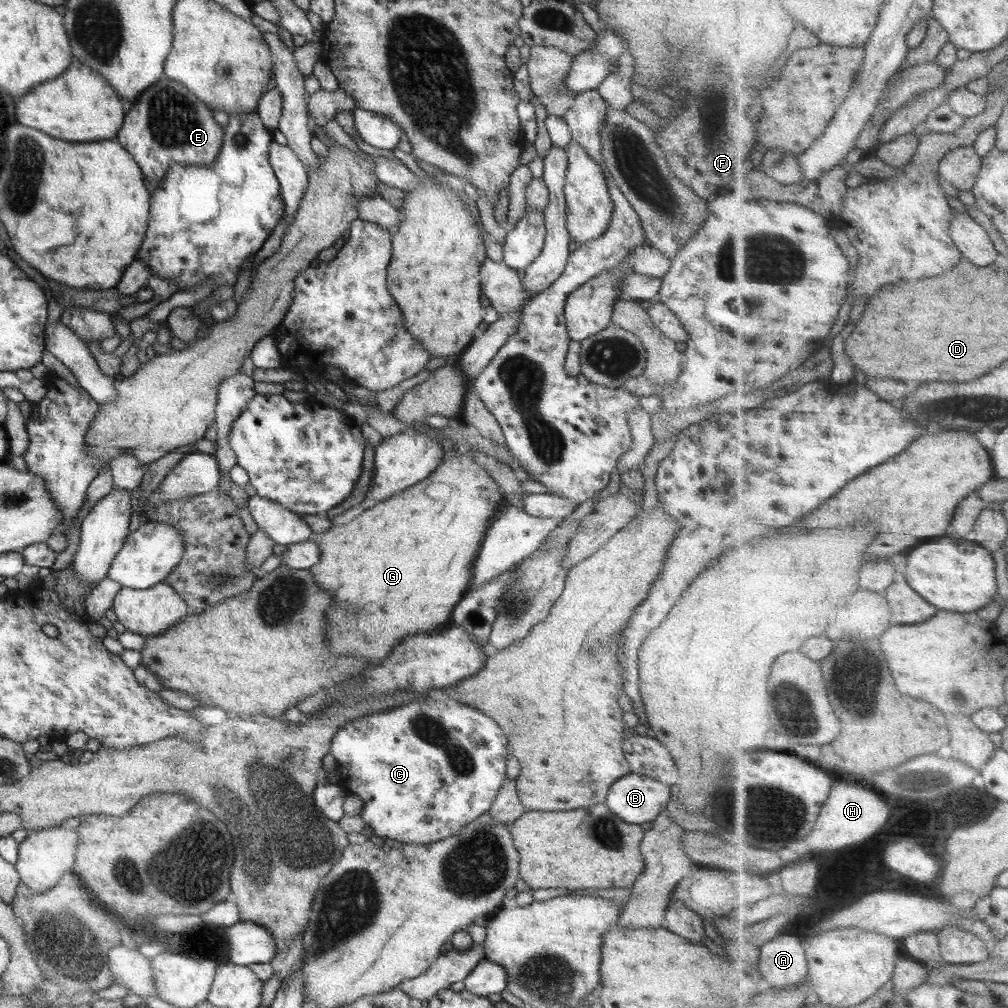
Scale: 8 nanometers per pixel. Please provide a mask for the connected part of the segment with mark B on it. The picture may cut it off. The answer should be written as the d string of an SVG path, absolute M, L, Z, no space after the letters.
M629 773L612 784L605 803L624 822L653 822L672 798L672 788L658 780Z

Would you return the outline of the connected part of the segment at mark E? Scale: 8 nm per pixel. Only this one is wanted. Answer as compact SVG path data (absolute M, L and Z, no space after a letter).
M162 75L150 88L140 92L140 98L130 104L125 112L124 124L116 134L118 142L129 152L138 163L143 174L153 186L160 185L164 173L168 171L170 163L186 166L213 165L218 159L220 147L224 142L224 127L214 118L214 111L207 104L202 104L183 84Z

